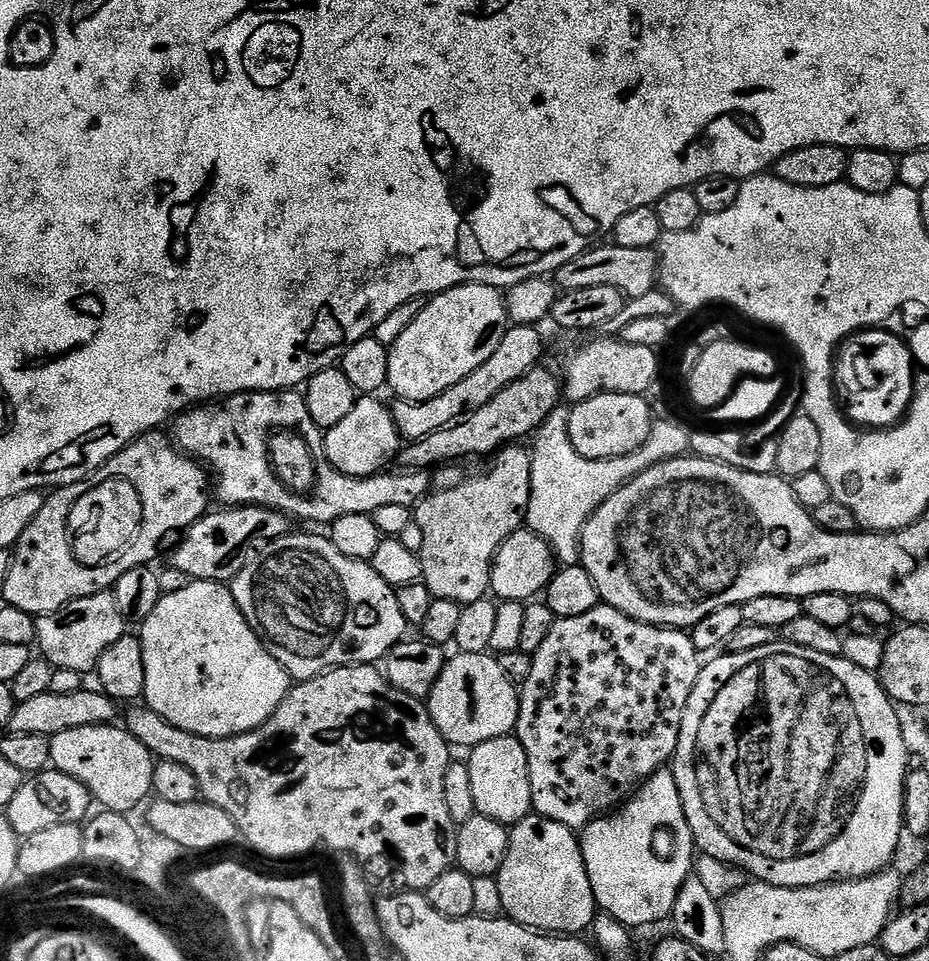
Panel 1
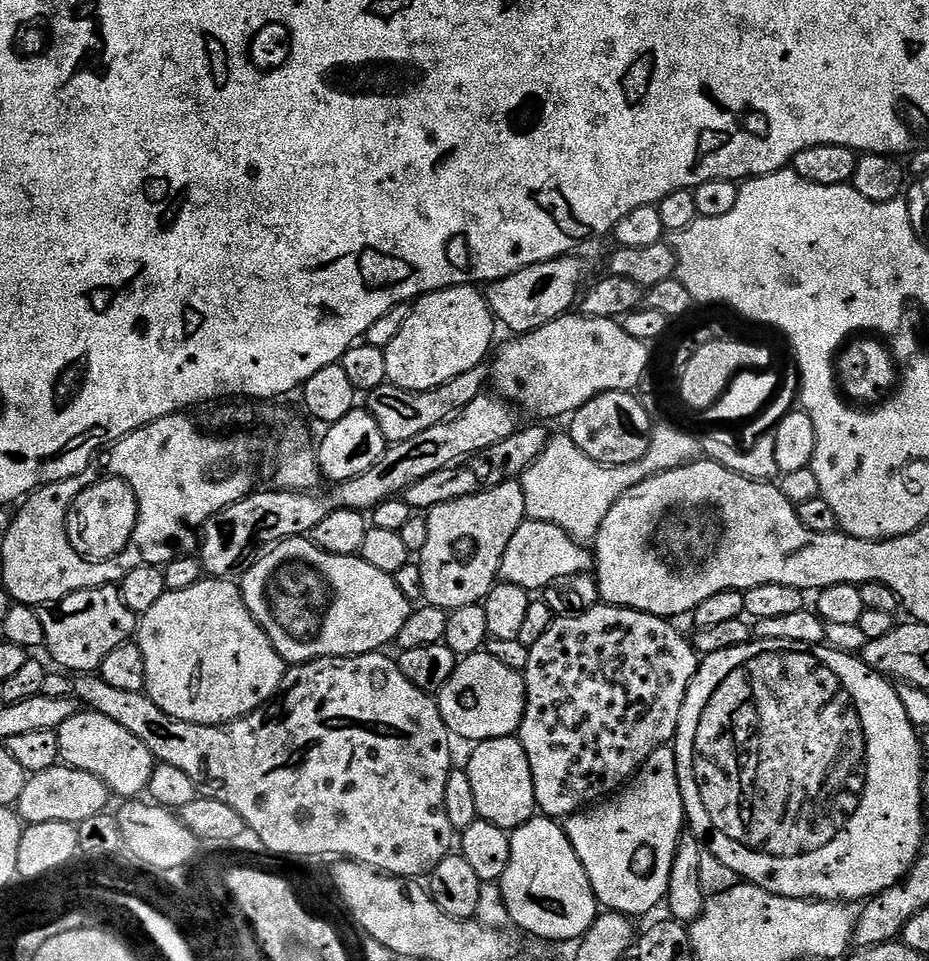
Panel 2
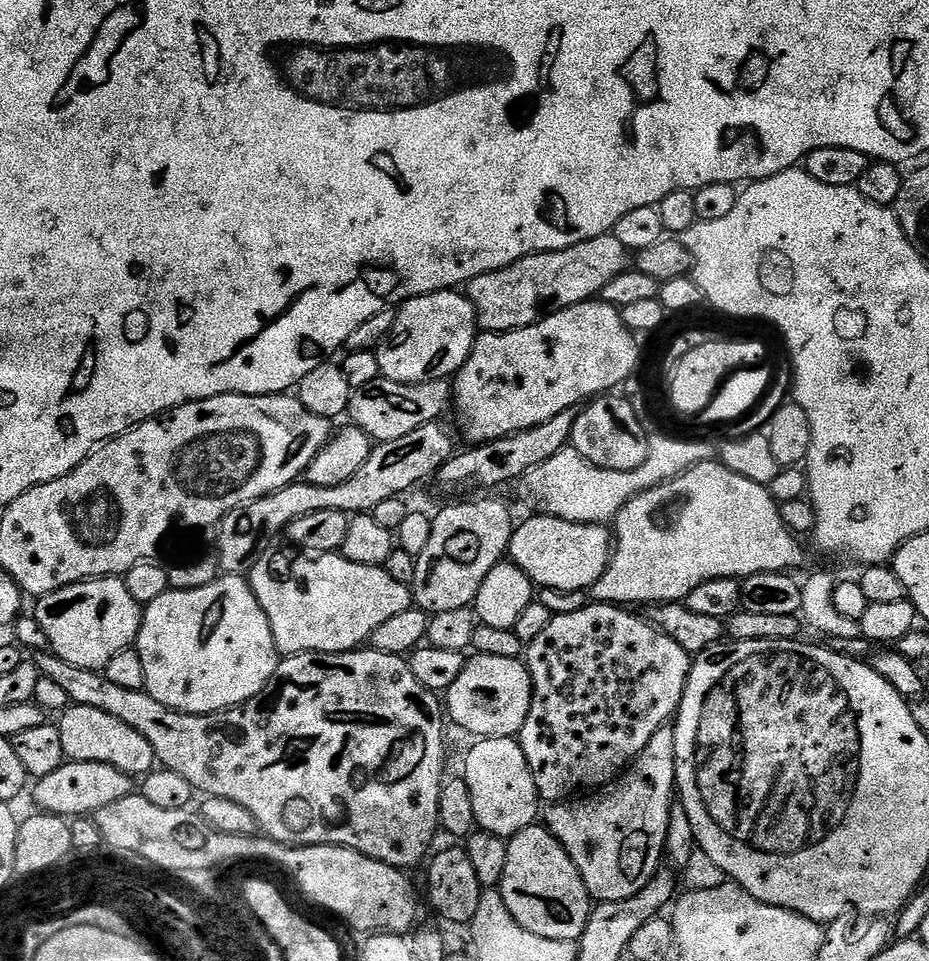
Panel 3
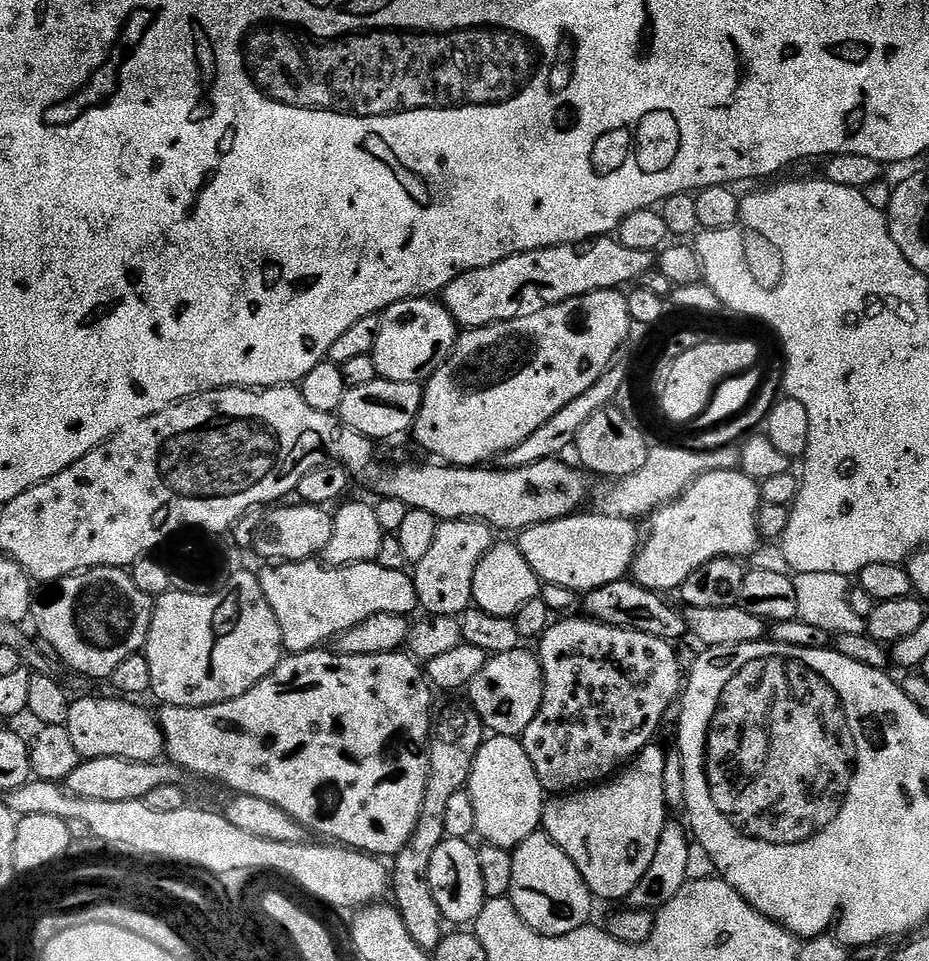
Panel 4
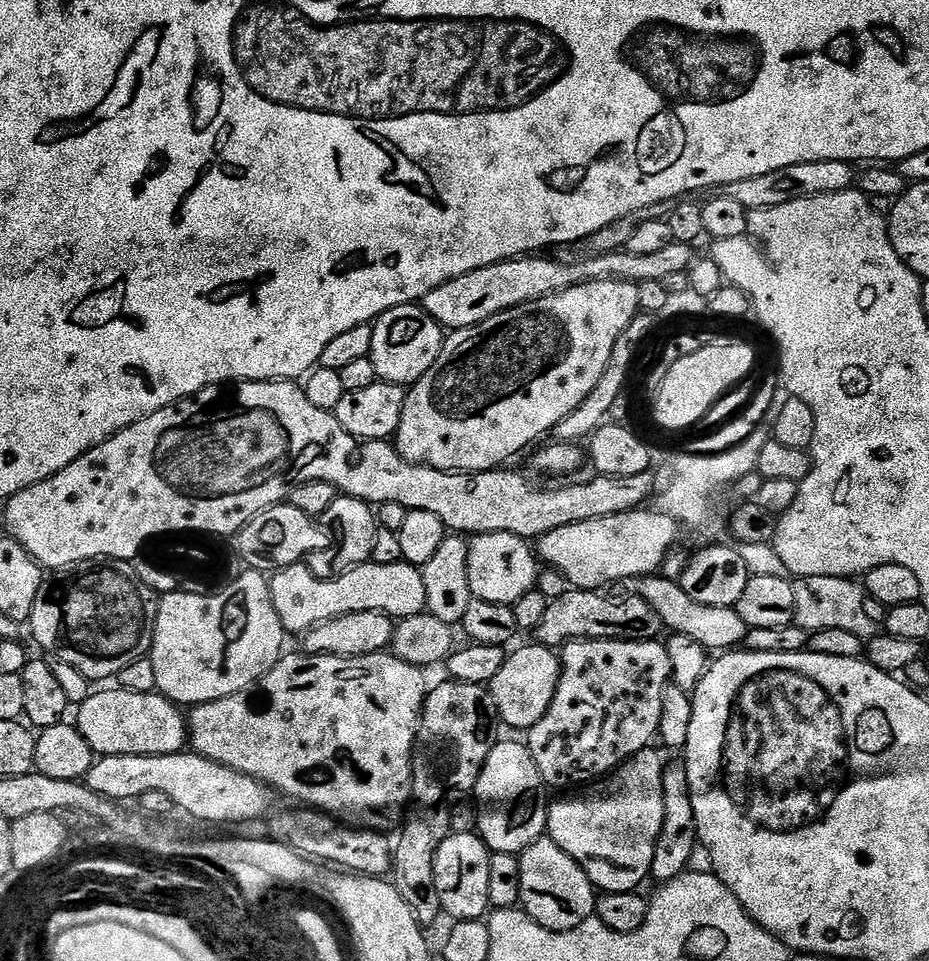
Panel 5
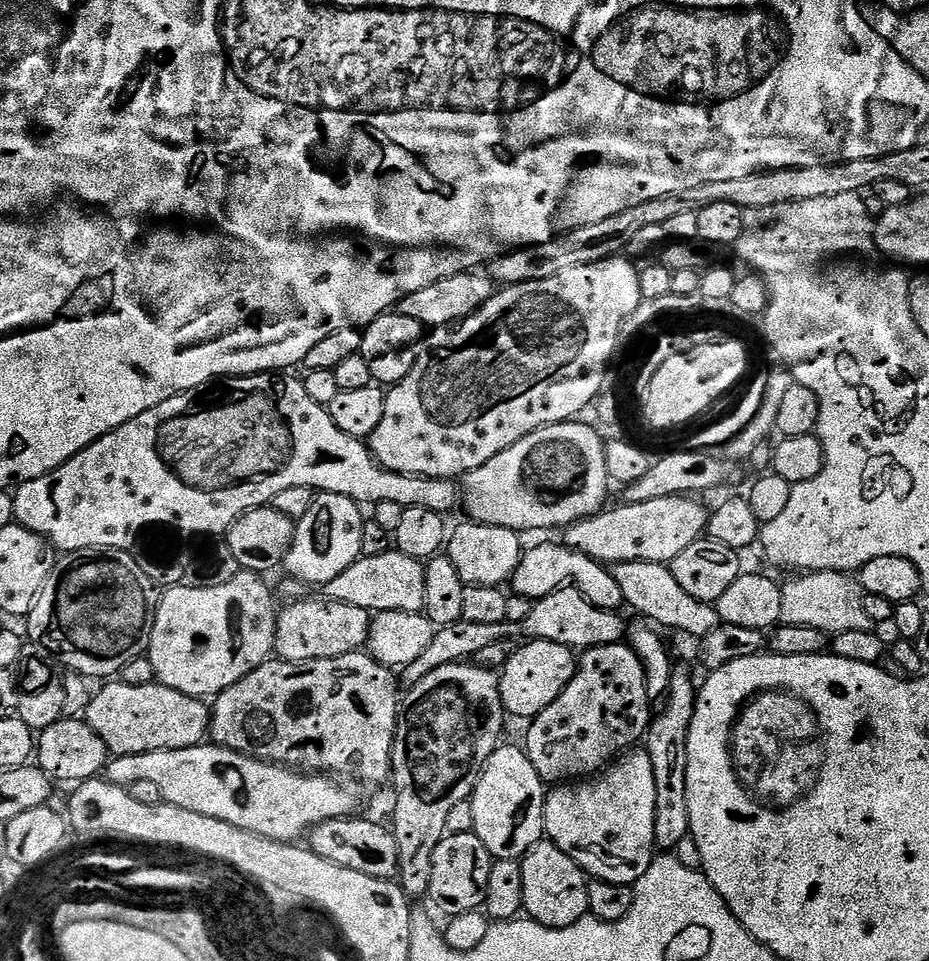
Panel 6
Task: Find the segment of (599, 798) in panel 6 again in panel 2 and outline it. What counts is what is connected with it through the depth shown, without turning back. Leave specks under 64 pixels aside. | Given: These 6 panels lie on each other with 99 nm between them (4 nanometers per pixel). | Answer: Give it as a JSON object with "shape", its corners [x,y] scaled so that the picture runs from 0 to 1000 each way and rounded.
{"shape":[[[727,777],[704,780],[675,818],[658,830],[610,850],[605,861],[631,905],[631,914],[635,914],[647,946],[686,955],[709,941],[712,944],[719,931],[728,881],[738,862]]]}

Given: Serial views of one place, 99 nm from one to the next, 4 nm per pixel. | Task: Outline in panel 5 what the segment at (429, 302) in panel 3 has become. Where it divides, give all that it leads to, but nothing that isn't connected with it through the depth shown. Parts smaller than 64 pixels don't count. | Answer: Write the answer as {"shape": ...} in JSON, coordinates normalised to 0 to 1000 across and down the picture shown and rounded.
{"shape":[[[451,315],[434,316],[416,323],[400,337],[400,368],[398,374],[403,377],[406,392],[416,400],[429,400],[432,402],[448,400],[450,393],[454,393],[454,389],[459,389],[459,385],[463,385],[463,381],[467,381],[467,377],[478,359],[479,349],[479,342],[475,341],[474,336],[467,331],[463,331],[463,327],[459,327]]]}

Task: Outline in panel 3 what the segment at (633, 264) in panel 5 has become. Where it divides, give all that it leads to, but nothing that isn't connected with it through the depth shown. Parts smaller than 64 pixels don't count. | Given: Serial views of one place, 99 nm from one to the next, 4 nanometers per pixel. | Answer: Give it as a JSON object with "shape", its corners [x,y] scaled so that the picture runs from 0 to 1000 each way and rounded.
{"shape":[[[661,243],[645,246],[600,262],[580,262],[527,285],[504,292],[502,307],[521,345],[552,345],[588,329],[645,309],[652,293],[665,289],[678,275],[678,263]]]}

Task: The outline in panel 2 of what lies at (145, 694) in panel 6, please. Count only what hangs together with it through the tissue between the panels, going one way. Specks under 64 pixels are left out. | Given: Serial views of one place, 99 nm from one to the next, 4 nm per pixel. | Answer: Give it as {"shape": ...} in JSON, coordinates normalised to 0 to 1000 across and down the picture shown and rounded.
{"shape":[[[83,739],[80,747],[71,747],[59,763],[66,792],[72,798],[93,801],[93,805],[110,810],[122,829],[146,830],[158,825],[161,805],[168,800],[170,792],[153,768],[144,768],[144,764],[140,764],[136,755],[127,755],[123,747],[114,747],[114,743],[109,741]]]}

